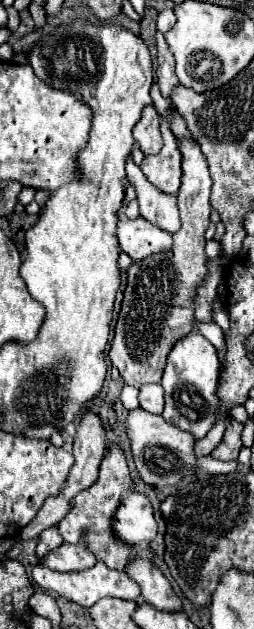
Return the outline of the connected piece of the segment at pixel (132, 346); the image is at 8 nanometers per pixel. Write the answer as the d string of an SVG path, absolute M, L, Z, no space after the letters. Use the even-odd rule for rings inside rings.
M180 140L180 152L184 172L178 192L182 228L174 234L174 244L170 250L152 254L128 268L128 284L124 290L124 300L110 348L110 360L118 368L122 380L136 388L140 388L142 384L160 382L168 352L180 338L188 336L194 330L196 290L208 276L204 234L210 226L212 178L206 158L196 142Z

